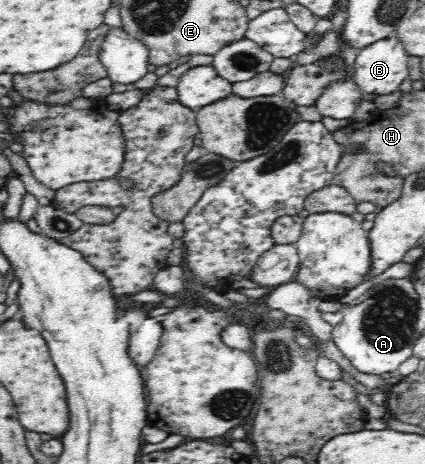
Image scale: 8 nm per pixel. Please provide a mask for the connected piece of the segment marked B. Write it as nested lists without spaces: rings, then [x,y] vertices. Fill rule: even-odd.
[[[387,37],[362,48],[354,60],[353,82],[363,93],[391,94],[409,78],[409,53],[399,37]]]

